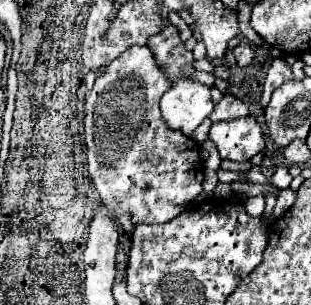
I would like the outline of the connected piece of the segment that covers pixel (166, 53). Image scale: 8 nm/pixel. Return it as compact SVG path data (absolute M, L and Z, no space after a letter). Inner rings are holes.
M165 24L159 34L147 40L147 46L153 50L157 62L161 64L169 80L175 82L177 78L189 78L195 72L193 54L181 42L179 32L173 24Z

